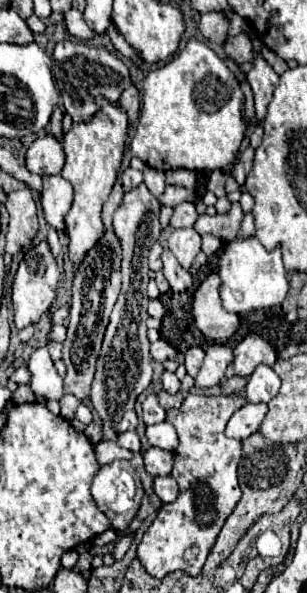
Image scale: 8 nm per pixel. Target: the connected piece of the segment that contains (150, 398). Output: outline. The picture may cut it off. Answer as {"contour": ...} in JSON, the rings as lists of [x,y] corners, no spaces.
{"contour":[[[155,393],[147,395],[147,399],[143,401],[143,421],[145,425],[155,425],[155,423],[161,423],[165,421],[165,409],[159,405],[159,399]]]}

